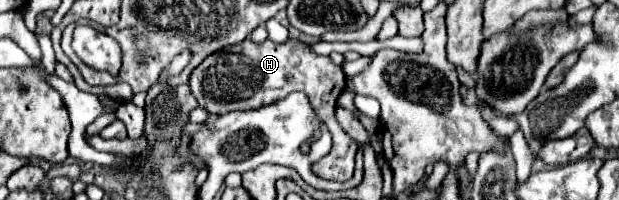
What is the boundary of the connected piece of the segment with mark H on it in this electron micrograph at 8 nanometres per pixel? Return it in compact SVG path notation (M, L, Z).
M251 38L237 46L227 46L205 58L189 78L191 92L199 106L209 114L227 114L235 110L257 110L283 100L291 92L305 92L319 122L329 126L333 136L331 152L312 165L313 172L327 180L347 181L354 172L357 144L337 126L335 106L339 94L345 90L345 74L341 66L335 66L329 56L319 56L309 44L301 40L287 40L275 44L265 40L255 44Z

